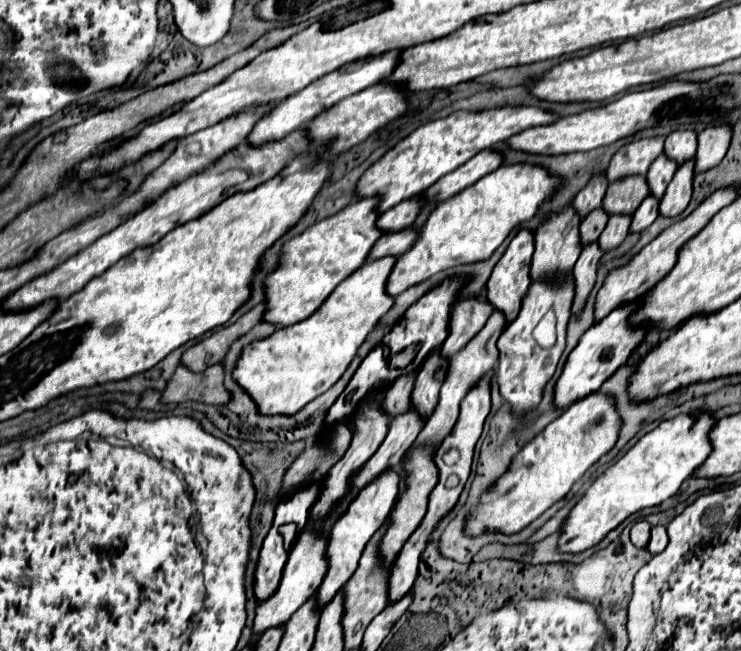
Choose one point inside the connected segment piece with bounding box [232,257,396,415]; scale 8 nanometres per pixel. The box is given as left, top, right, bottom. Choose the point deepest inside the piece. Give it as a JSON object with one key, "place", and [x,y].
{"place":[282,373]}

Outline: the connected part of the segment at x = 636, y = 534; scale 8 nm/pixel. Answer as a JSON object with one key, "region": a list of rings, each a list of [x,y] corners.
{"region":[[[638,521],[632,531],[630,531],[630,539],[636,547],[646,547],[648,545],[648,539],[650,539],[650,525],[646,521]]]}

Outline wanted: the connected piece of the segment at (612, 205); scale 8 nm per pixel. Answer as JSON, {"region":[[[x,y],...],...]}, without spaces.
{"region":[[[628,175],[624,179],[616,179],[616,183],[610,183],[602,207],[614,215],[614,213],[634,213],[638,205],[650,195],[646,175]]]}

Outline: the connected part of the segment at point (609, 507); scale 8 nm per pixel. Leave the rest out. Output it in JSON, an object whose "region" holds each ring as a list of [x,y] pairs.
{"region":[[[700,413],[678,415],[660,423],[654,431],[646,433],[622,459],[608,467],[578,499],[568,519],[560,525],[558,551],[576,555],[592,549],[632,513],[670,499],[680,489],[682,481],[688,479],[712,451],[708,433],[716,421],[710,415],[698,415]]]}

